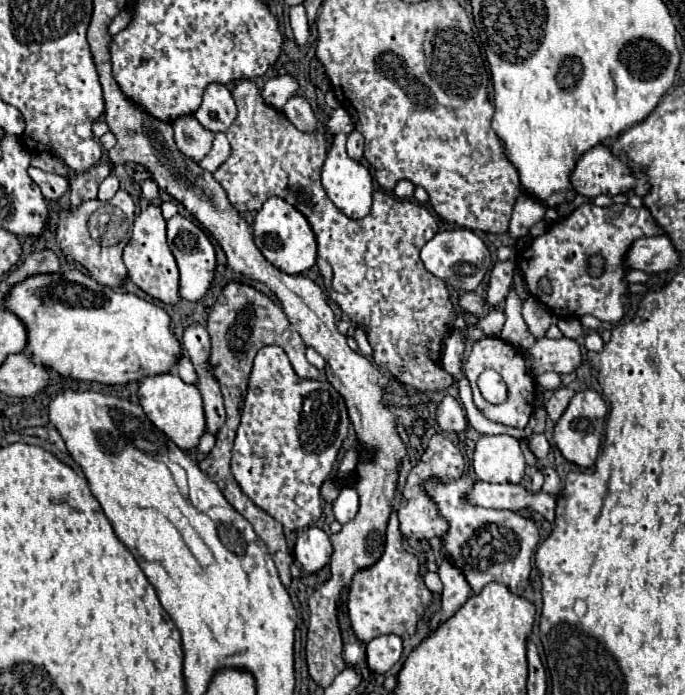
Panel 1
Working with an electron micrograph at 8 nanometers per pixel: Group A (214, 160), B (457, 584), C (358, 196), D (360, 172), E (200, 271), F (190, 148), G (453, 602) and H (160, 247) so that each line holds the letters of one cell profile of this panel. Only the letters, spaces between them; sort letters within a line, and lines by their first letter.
A
B G
C D
E
F
H

